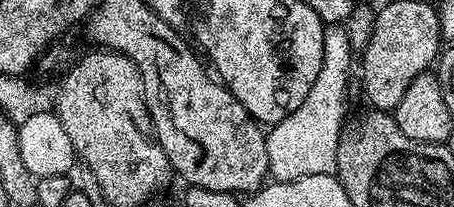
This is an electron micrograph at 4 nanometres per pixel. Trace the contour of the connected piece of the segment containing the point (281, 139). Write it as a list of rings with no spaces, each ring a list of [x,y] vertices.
[[[343,25],[323,28],[323,56],[317,81],[305,101],[266,132],[269,175],[276,183],[297,181],[310,175],[335,175],[337,149],[347,115],[347,86],[351,83],[351,35]]]

